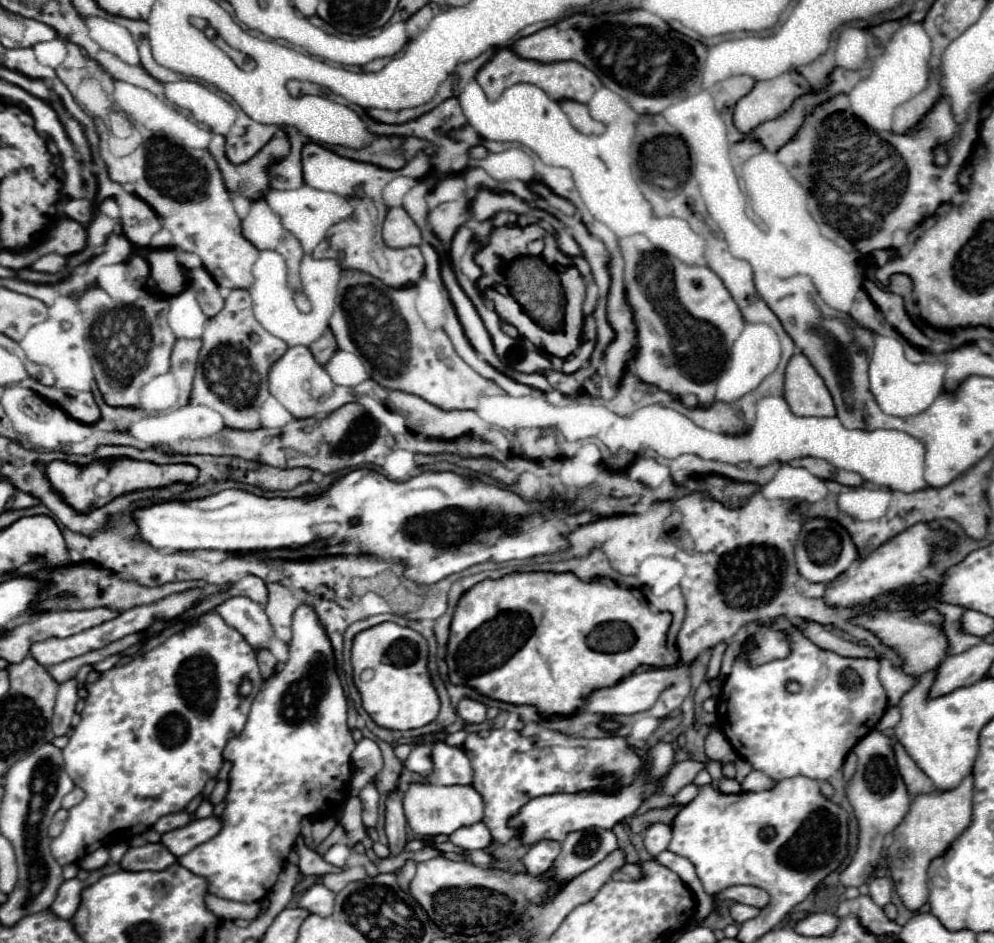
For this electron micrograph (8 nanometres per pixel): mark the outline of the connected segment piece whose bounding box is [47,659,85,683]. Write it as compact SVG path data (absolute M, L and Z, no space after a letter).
M69 659L69 661L63 661L63 663L51 665L47 671L51 673L51 677L53 677L57 683L63 683L63 681L75 677L77 671L79 671L79 667L81 667L83 663L85 663L83 659Z

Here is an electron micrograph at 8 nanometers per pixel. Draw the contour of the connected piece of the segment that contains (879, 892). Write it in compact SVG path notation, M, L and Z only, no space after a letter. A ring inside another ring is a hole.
M875 877L869 881L869 897L885 907L891 901L891 881L887 877Z

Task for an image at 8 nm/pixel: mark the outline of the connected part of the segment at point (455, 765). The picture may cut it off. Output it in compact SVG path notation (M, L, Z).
M435 741L431 751L433 771L427 779L435 785L471 785L473 771L471 761L467 759L461 747L447 745L445 741Z

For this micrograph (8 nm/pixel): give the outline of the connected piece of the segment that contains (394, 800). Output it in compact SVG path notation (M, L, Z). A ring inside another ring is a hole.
M395 789L391 795L387 795L387 809L385 809L385 835L389 841L391 855L397 855L405 849L407 843L407 821L403 815L403 805L401 805L401 793Z

